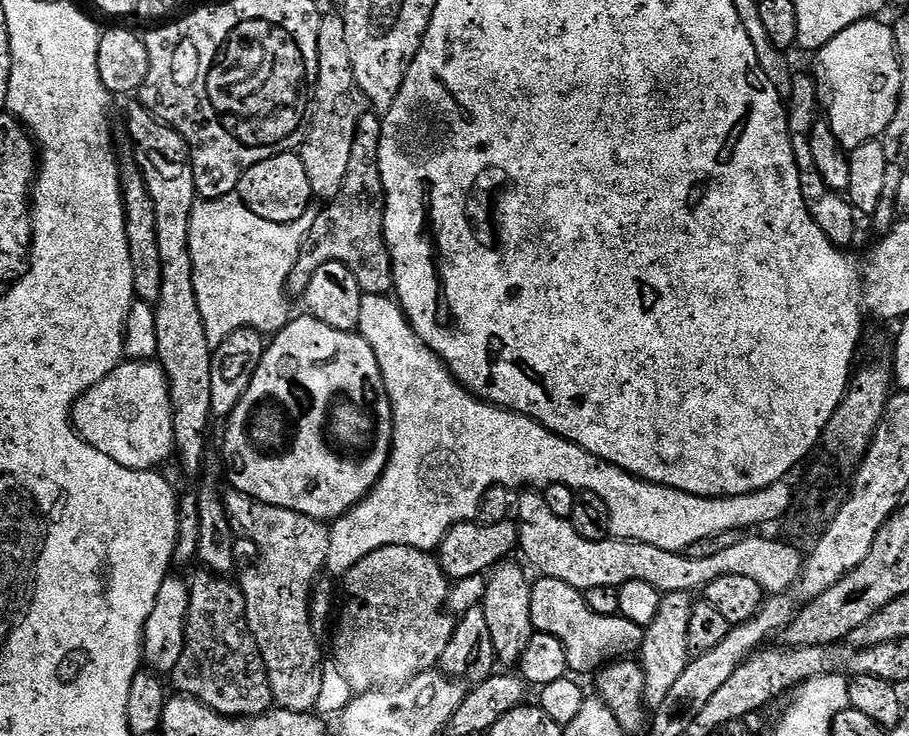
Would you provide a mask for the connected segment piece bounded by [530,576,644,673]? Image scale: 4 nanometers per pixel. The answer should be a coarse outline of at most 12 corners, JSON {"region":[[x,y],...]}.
{"region":[[549,576],[532,586],[535,631],[592,672],[639,653],[644,628],[594,614],[584,592]]}

